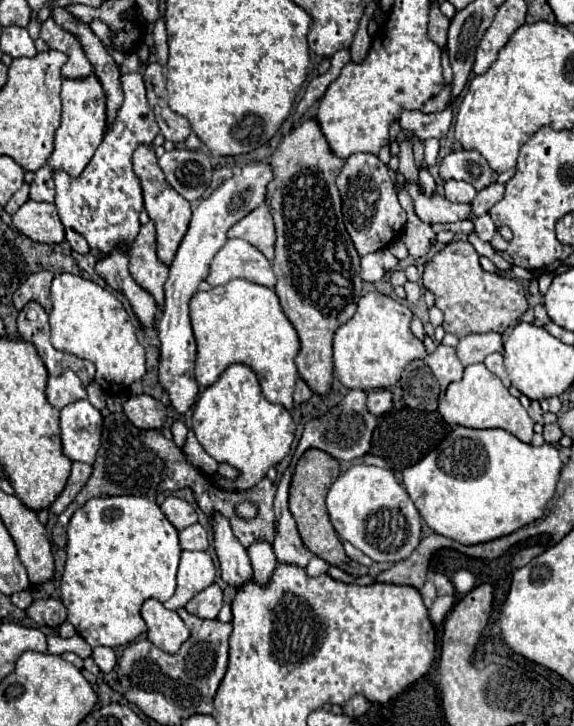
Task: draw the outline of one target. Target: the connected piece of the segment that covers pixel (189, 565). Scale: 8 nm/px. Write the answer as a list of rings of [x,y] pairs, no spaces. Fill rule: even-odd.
[[[183,552],[177,572],[177,590],[165,602],[165,608],[183,608],[199,590],[205,590],[215,582],[215,566],[207,552]]]

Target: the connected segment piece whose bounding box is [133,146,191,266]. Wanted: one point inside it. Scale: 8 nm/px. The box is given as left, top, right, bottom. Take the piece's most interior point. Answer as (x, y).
(171, 214)

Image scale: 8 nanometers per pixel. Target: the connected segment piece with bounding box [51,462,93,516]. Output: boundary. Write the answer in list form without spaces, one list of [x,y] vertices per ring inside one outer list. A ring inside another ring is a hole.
[[[73,462],[73,470],[71,470],[71,476],[67,480],[67,486],[65,490],[59,494],[59,498],[51,504],[51,512],[55,512],[57,516],[73,502],[73,498],[81,492],[81,488],[85,486],[85,482],[89,480],[93,472],[93,466],[91,464],[85,464],[85,462]]]

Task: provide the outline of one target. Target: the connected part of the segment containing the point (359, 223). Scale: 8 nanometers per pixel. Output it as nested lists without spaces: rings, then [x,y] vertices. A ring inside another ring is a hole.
[[[361,152],[349,156],[337,176],[337,188],[343,198],[343,222],[359,256],[387,248],[389,242],[401,234],[407,214],[397,200],[387,164],[375,154]]]

